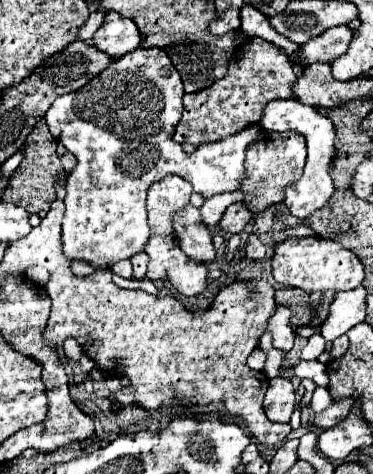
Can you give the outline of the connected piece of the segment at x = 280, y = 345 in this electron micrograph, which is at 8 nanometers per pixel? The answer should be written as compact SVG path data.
M277 306L275 314L271 316L271 322L267 324L267 332L273 334L273 346L283 352L289 352L293 348L293 338L295 338L295 332L289 324L289 316L291 310L287 310L285 306Z

